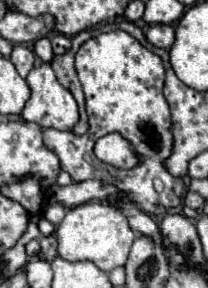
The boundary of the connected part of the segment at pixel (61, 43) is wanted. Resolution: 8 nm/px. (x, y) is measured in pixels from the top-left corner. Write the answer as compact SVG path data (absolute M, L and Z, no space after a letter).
M54 34L52 36L52 50L54 54L64 54L70 48L70 38L64 34Z

